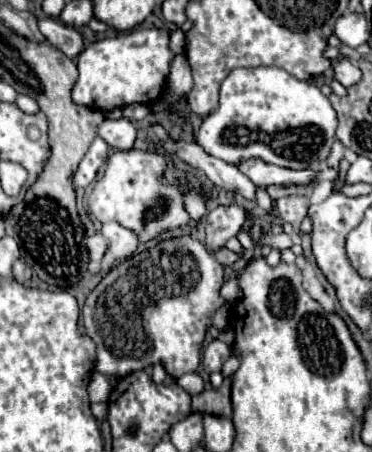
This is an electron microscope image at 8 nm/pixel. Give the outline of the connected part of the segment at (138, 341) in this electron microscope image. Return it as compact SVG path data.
M181 235L181 237L161 239L151 249L145 249L141 253L135 253L133 257L129 257L123 263L119 263L117 267L113 267L103 277L103 281L91 291L91 295L87 297L87 301L83 305L83 311L81 311L83 313L83 323L85 323L85 333L89 333L89 337L93 337L95 343L97 343L97 365L95 365L95 369L101 371L101 373L105 373L105 375L121 375L123 377L123 375L129 375L129 373L133 373L137 369L147 369L147 367L151 367L155 363L163 363L165 369L167 369L167 373L171 377L175 377L175 379L181 377L181 375L185 375L185 373L195 373L197 367L199 367L199 363L201 363L201 351L203 351L203 343L205 343L207 329L213 323L213 315L217 313L219 307L223 307L227 303L225 297L221 295L221 285L225 281L225 267L227 265L233 265L237 261L237 257L239 255L237 253L231 253L227 247L221 247L219 251L213 251L205 243L201 243L197 237L193 237L193 235Z

